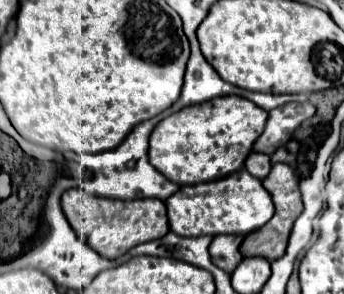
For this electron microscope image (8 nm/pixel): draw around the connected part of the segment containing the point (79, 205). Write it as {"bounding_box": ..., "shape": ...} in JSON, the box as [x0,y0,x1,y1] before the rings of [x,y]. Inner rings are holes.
{"bounding_box":[61,187,169,259],"shape":[[[73,187],[63,193],[61,207],[71,227],[77,231],[77,235],[85,237],[91,249],[103,255],[105,259],[117,259],[125,255],[131,247],[163,237],[169,231],[167,209],[161,199],[135,199],[135,201],[115,199],[113,201],[105,197],[93,197],[81,191],[81,187]]]}

